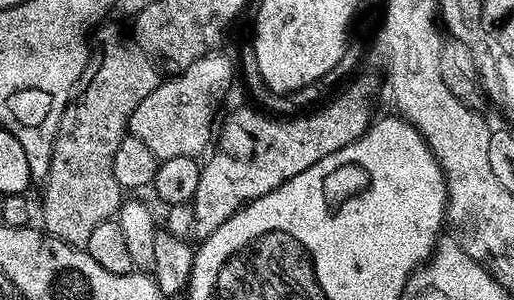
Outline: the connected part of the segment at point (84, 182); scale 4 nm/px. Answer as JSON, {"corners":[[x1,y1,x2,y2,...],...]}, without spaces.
{"corners":[[107,22,94,33,93,44,99,47,99,53,92,55,83,72,83,79,77,85,77,91,71,97,71,103,63,112,57,130,57,138,51,155,51,173,42,181,43,222,46,235,55,236,61,242,73,248,86,249,89,238,96,226,112,219,124,203,125,189,118,184,113,174,113,158,123,137,128,135,133,110,161,82,161,75,155,67,156,61,147,55,138,42,127,36,117,25]]}

